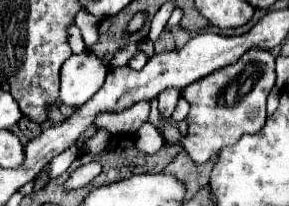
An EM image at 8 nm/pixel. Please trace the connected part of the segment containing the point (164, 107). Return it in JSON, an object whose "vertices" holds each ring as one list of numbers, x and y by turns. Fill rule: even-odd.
{"vertices":[[167,88,159,94,159,112,163,118,171,118,171,112,177,106,177,100,181,98,181,90,179,88]]}

